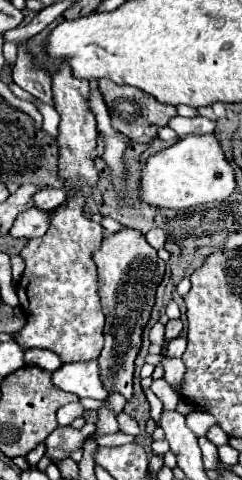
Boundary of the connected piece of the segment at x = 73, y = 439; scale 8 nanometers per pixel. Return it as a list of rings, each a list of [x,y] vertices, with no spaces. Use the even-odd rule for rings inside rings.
[[[87,422],[81,430],[73,426],[59,426],[45,438],[45,456],[49,456],[53,462],[61,462],[69,458],[71,453],[82,448],[82,445],[89,436],[95,432],[95,422]]]

